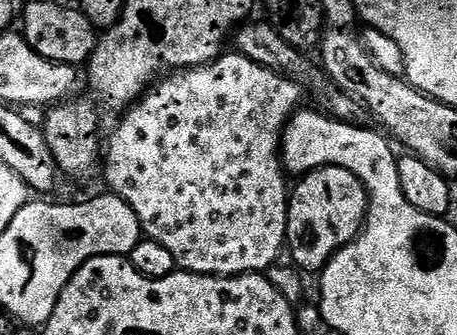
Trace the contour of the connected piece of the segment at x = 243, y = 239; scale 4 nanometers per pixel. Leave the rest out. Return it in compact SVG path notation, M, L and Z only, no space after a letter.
M238 51L224 52L218 59L208 65L198 65L192 69L172 72L155 84L122 114L119 126L111 133L111 138L105 141L105 164L103 173L107 176L106 188L121 196L139 220L139 226L150 240L166 247L180 270L188 273L204 273L214 277L240 277L242 273L258 273L267 271L280 260L279 252L284 252L287 244L287 207L289 204L288 174L285 172L281 146L283 130L286 129L291 116L300 108L304 90L299 82L288 76L283 76L276 70L266 69L244 57Z

